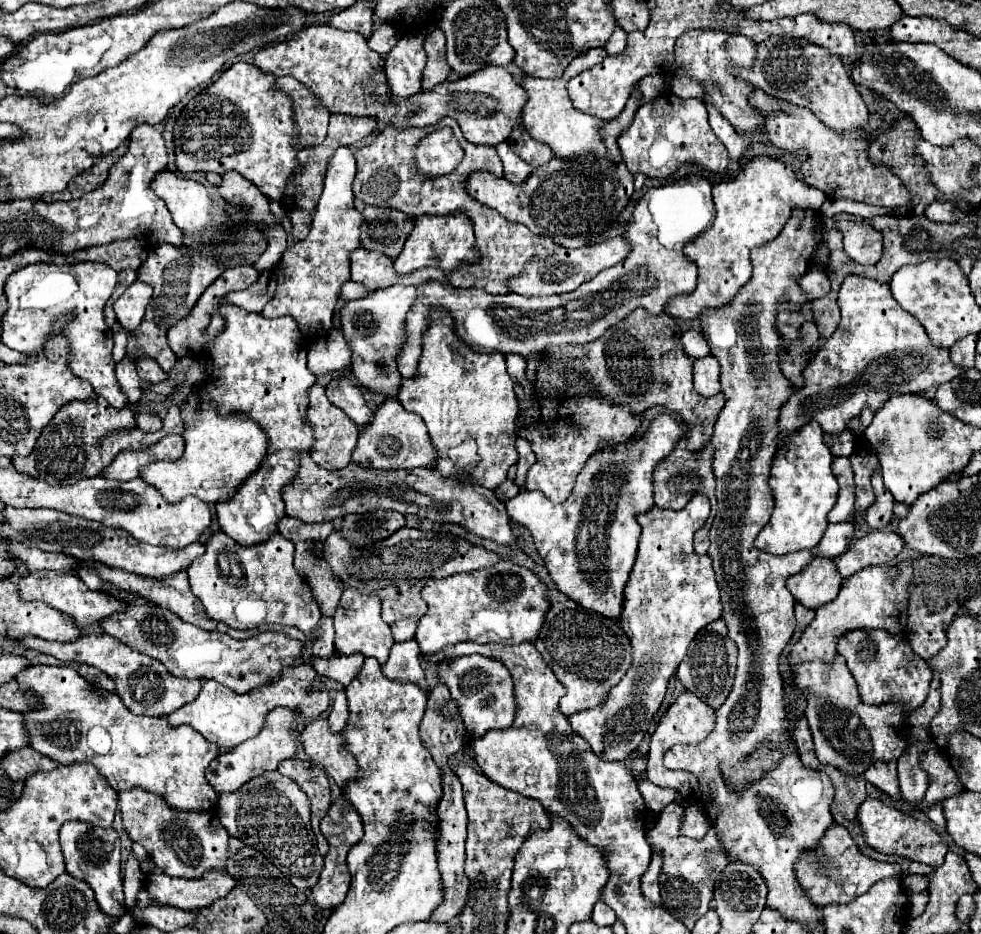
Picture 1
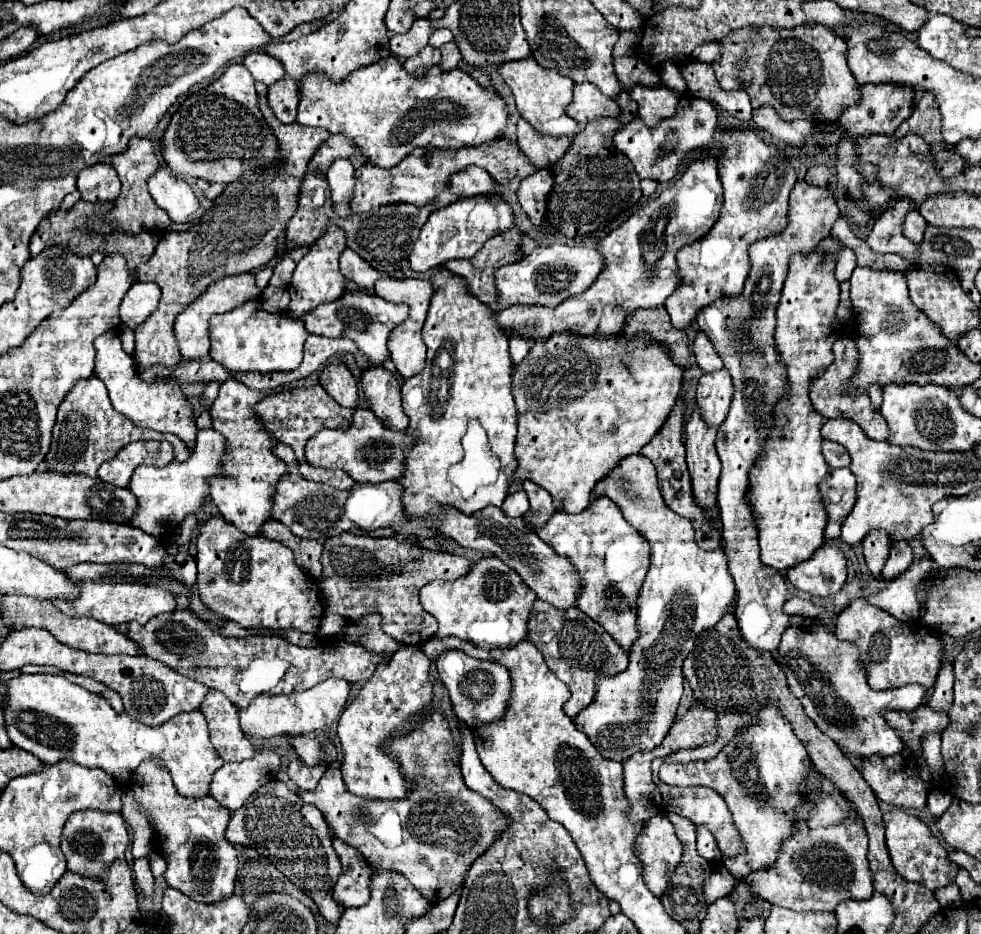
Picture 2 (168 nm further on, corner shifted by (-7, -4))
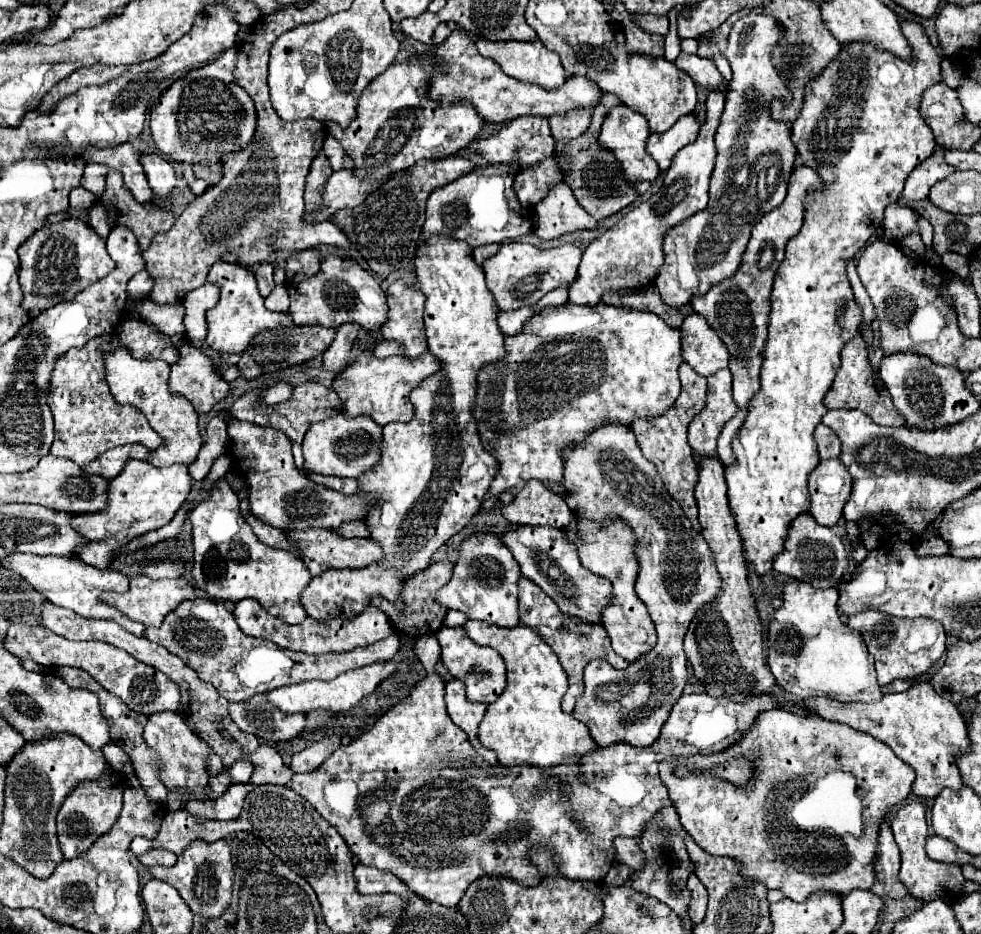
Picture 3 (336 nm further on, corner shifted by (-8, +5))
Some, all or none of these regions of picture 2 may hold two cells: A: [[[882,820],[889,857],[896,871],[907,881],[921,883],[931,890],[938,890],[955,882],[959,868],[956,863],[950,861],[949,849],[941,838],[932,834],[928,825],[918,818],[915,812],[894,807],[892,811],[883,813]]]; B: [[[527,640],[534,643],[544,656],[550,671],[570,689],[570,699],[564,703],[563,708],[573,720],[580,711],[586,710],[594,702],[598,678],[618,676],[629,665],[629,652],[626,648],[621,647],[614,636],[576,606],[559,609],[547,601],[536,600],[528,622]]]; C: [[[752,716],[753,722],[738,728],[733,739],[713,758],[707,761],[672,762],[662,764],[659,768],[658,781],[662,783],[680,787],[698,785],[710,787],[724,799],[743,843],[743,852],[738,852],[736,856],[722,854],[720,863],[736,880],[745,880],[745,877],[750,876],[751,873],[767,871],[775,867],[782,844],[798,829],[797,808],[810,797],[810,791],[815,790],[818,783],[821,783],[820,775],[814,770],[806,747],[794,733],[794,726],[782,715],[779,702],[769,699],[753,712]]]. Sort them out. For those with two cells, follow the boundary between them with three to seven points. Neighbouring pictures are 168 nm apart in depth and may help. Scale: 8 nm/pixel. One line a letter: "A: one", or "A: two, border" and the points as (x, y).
A: one
B: one
C: one

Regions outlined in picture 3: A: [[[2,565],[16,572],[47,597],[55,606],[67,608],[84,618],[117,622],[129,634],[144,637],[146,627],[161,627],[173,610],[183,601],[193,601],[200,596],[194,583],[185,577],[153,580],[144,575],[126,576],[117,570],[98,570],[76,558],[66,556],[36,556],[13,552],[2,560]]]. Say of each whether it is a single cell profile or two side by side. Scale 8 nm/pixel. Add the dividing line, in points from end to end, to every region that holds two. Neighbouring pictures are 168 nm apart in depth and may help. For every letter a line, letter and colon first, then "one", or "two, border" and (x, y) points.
A: two, border (130, 578), (125, 591), (105, 592), (101, 597), (145, 627)

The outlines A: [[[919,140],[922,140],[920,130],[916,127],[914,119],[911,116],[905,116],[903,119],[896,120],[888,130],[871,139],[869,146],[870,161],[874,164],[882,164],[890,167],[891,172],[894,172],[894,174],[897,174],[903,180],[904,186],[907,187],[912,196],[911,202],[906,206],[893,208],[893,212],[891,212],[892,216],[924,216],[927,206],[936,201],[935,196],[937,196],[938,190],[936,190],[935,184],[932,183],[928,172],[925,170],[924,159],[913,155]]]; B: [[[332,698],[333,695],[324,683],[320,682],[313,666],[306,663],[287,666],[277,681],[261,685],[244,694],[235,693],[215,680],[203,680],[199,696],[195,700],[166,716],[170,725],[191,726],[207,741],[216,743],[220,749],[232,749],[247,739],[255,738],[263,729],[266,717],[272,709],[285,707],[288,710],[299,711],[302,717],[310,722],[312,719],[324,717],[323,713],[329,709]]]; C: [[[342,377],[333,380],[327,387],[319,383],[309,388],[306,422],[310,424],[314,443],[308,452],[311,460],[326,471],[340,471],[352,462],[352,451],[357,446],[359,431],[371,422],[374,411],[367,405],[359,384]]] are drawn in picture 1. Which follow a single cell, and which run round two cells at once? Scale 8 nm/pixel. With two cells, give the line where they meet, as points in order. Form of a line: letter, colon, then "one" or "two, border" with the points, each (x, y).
A: one
B: one
C: two, border (326, 388), (326, 397), (338, 406), (360, 429)

